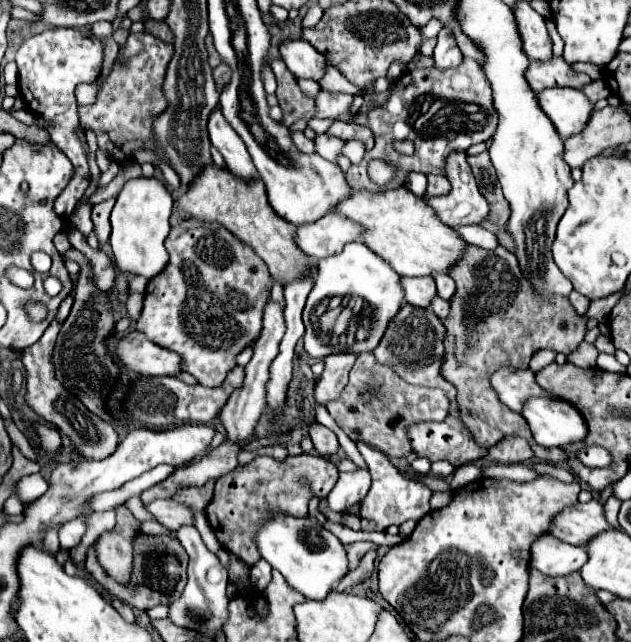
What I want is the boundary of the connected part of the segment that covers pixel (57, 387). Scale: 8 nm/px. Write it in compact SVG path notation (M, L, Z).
M55 318L51 322L51 326L45 330L45 334L31 348L25 348L25 352L23 352L21 360L25 366L25 374L27 374L27 396L25 396L25 400L41 418L55 424L65 436L69 436L71 442L77 446L77 450L85 458L103 460L115 452L115 448L119 444L119 436L111 424L103 422L99 416L89 412L83 404L79 404L79 400L75 400L75 396L71 396L67 392L67 388L63 388L63 384L59 384L59 380L55 376L55 368L51 364L51 352L55 348L55 340L57 340L59 330L61 330L61 322Z

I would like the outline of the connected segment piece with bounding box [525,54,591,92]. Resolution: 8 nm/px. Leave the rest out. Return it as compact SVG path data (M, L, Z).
M555 54L551 56L551 60L545 60L545 62L533 60L525 72L525 78L533 92L539 92L543 88L553 88L553 86L583 88L585 84L591 82L587 74L577 74L563 60L563 56L555 56Z

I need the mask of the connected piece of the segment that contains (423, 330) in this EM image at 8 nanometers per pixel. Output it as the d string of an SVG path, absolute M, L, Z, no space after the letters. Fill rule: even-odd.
M403 304L397 316L391 318L391 324L387 324L387 332L383 334L383 340L373 350L373 354L381 364L395 368L395 372L399 372L399 376L409 384L425 388L443 388L443 392L447 392L447 398L455 400L455 388L439 374L443 356L443 330L443 322L429 308Z

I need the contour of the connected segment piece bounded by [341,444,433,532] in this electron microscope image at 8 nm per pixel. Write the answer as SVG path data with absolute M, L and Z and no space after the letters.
M361 444L359 452L363 454L363 458L367 462L373 484L371 484L371 490L365 496L365 500L361 500L359 504L349 508L347 512L341 512L341 526L347 526L351 530L367 530L367 532L377 530L377 532L383 532L391 524L399 526L407 520L419 522L431 510L429 498L431 498L433 492L423 482L409 480L409 478L401 476L401 472L389 462L389 458L383 452L379 452L375 448L369 448L367 444Z

